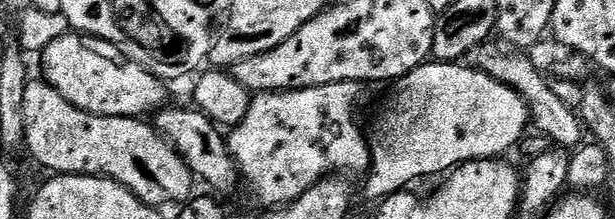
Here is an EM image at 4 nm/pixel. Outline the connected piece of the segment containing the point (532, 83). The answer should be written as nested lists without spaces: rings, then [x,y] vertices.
[[[484,42],[475,49],[473,53],[474,67],[486,76],[491,76],[497,82],[509,86],[527,103],[530,123],[543,136],[548,136],[552,145],[568,150],[574,150],[584,143],[585,129],[577,115],[576,109],[567,108],[560,98],[557,98],[551,89],[552,81],[546,75],[539,72],[533,62],[530,61],[528,53],[516,50],[502,43]]]

